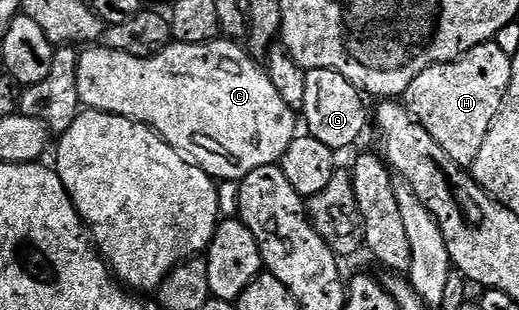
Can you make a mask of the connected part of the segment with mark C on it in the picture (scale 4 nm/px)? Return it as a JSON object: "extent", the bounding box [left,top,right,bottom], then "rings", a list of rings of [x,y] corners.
{"extent":[76,40,300,180],"rings":[[[215,40],[204,44],[174,42],[151,58],[128,56],[128,52],[116,52],[98,44],[79,53],[76,88],[83,107],[143,122],[169,146],[185,154],[194,165],[209,174],[211,179],[241,180],[256,168],[281,163],[284,152],[288,152],[288,144],[292,144],[300,130],[295,107],[282,99],[270,75],[253,60],[234,40]]]}

